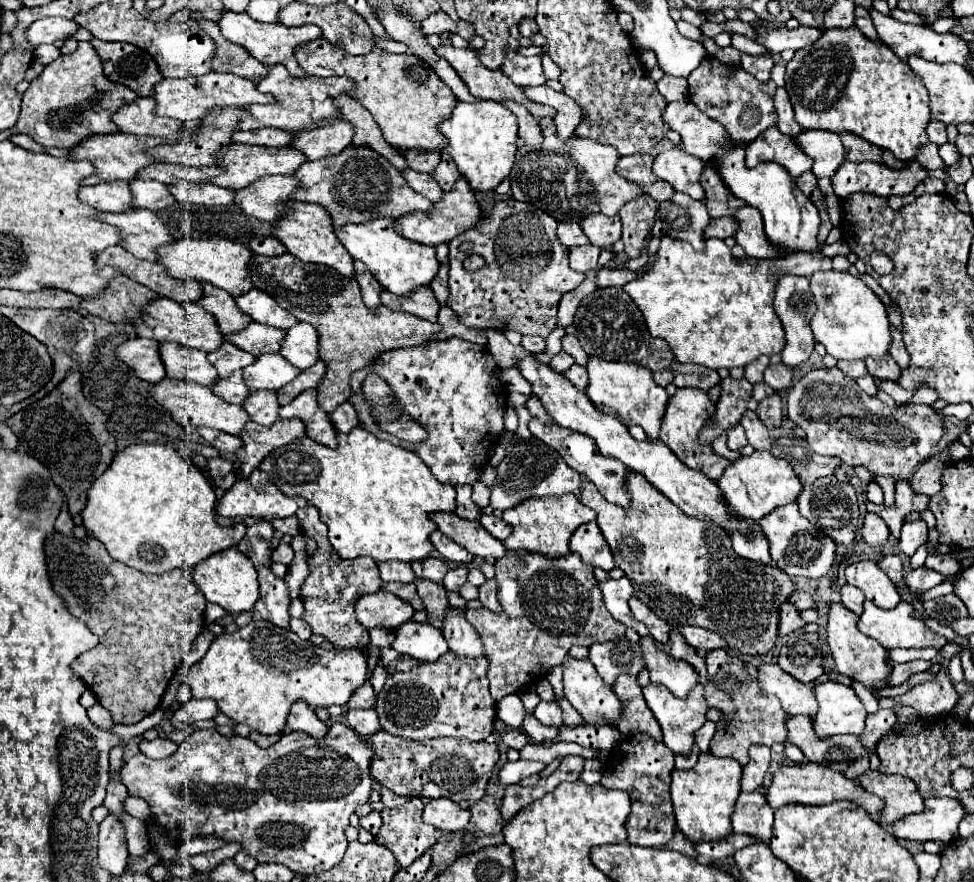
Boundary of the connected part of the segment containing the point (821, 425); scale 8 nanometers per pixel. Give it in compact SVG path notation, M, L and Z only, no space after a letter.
M838 368L810 370L790 388L792 394L786 396L786 416L802 430L806 430L808 444L814 448L814 452L836 456L850 466L866 466L874 474L894 474L896 478L908 476L918 462L932 454L934 446L940 442L944 434L942 420L930 406L920 404L884 406L884 402L880 402L878 398L866 396L866 392L860 390L856 380L844 376Z

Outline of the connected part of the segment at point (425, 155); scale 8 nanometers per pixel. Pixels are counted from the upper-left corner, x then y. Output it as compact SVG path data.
M400 150L400 154L406 158L408 168L412 168L416 172L432 174L432 170L440 162L440 152L438 150Z

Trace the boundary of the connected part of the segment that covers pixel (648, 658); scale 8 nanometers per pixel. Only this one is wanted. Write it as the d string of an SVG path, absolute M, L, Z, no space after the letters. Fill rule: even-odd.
M650 634L640 638L640 646L642 646L642 654L644 654L644 664L650 672L652 682L664 684L678 698L686 696L696 686L696 682L698 682L696 670L688 662L670 658L666 652L662 652L654 644L654 638Z

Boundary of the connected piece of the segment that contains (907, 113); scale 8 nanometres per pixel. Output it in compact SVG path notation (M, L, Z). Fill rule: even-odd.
M856 26L850 28L826 28L824 34L808 48L800 48L786 64L786 90L790 94L796 122L804 130L828 130L828 132L852 132L878 148L890 150L896 158L908 162L914 160L918 148L928 142L926 126L930 122L928 90L906 62L900 62L888 46L864 38Z

